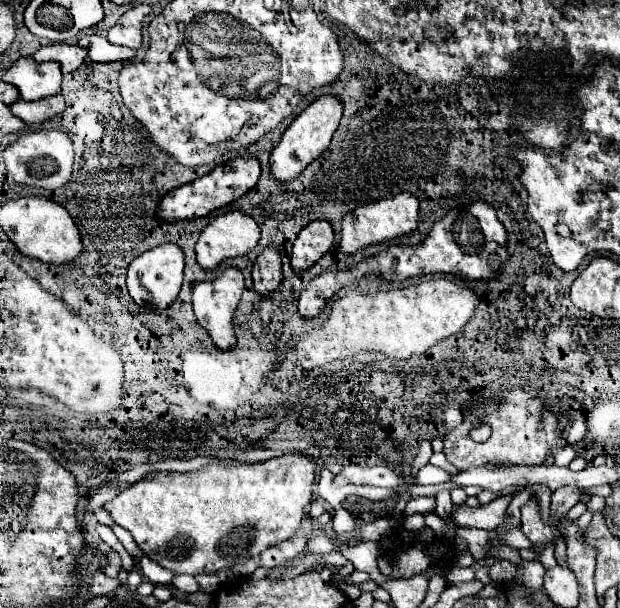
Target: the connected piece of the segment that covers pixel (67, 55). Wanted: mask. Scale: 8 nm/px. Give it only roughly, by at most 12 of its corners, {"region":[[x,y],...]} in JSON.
{"region":[[49,44],[33,54],[37,62],[55,60],[61,72],[77,70],[87,58],[81,46]]}

